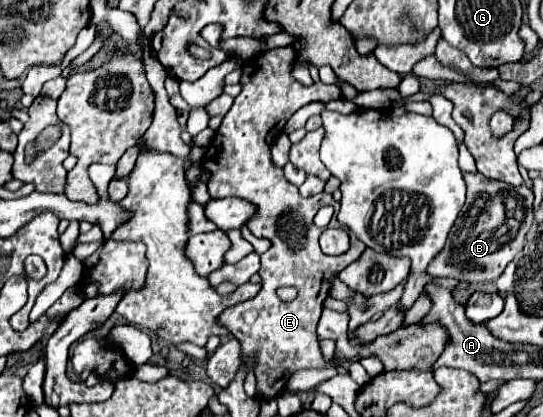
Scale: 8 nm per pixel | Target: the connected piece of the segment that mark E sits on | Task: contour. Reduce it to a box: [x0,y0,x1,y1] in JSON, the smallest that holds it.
[203,49,365,399]

